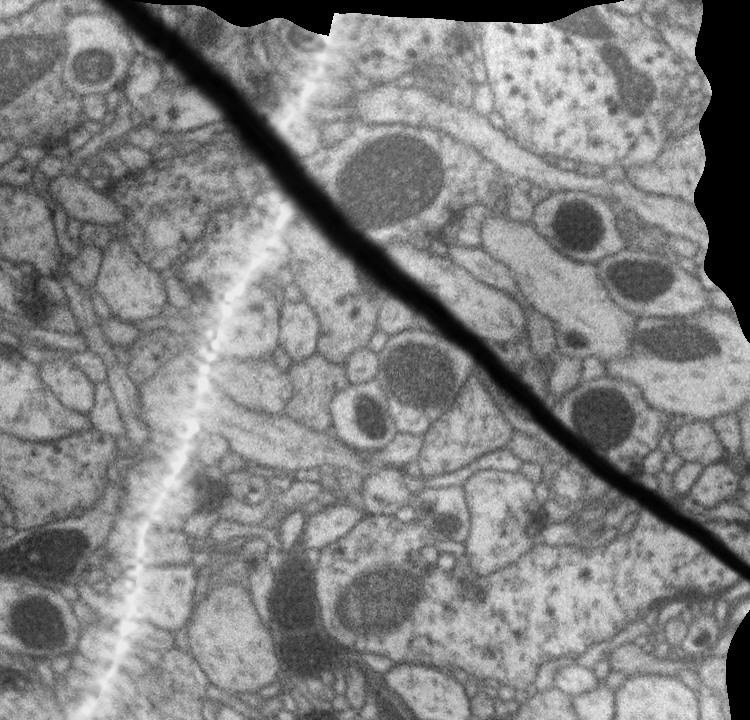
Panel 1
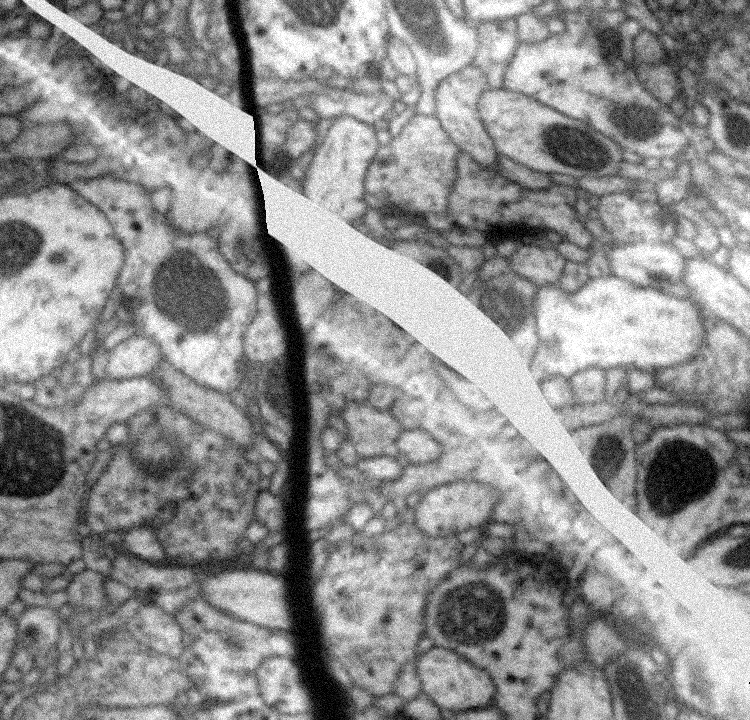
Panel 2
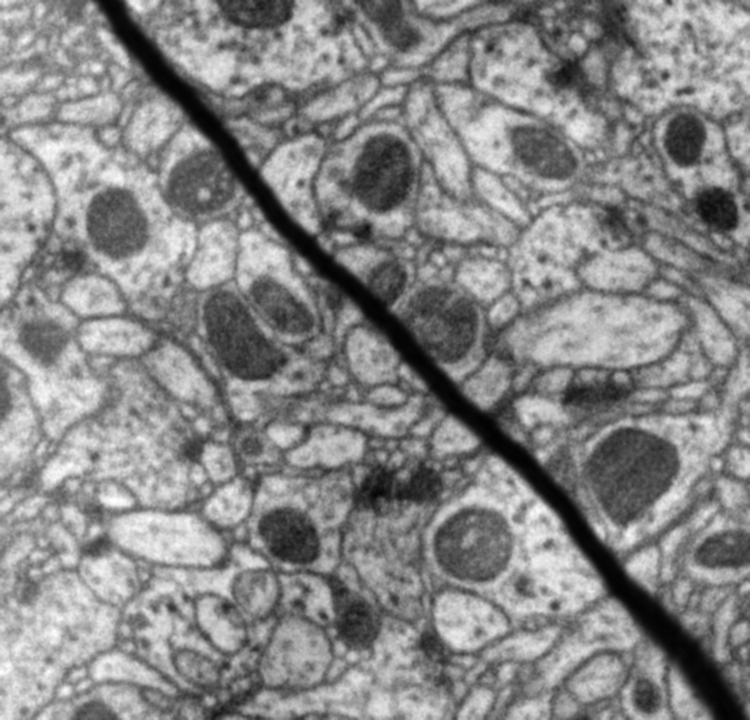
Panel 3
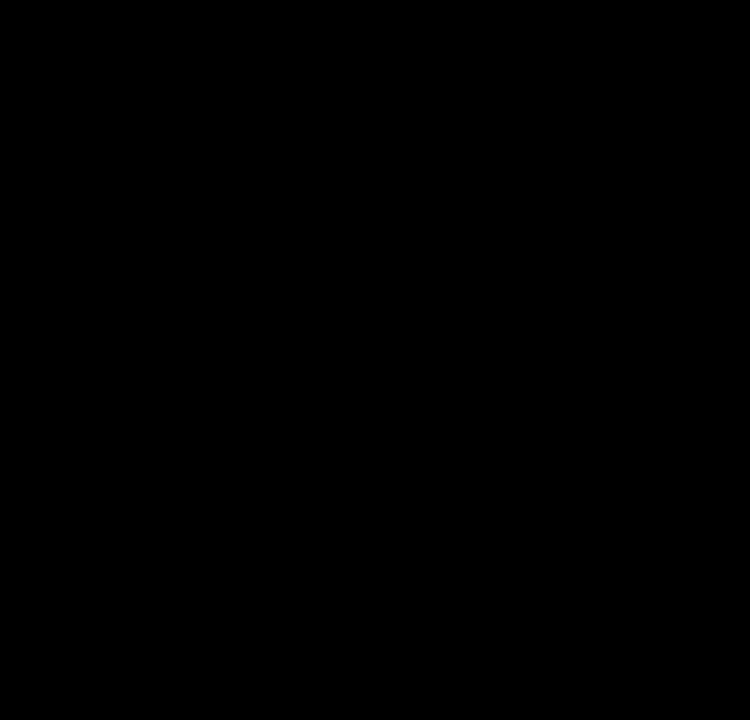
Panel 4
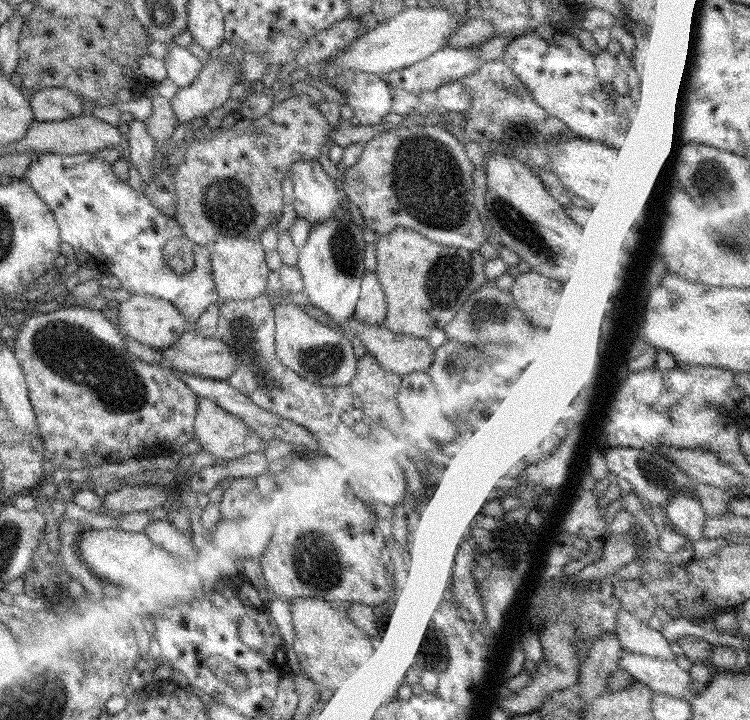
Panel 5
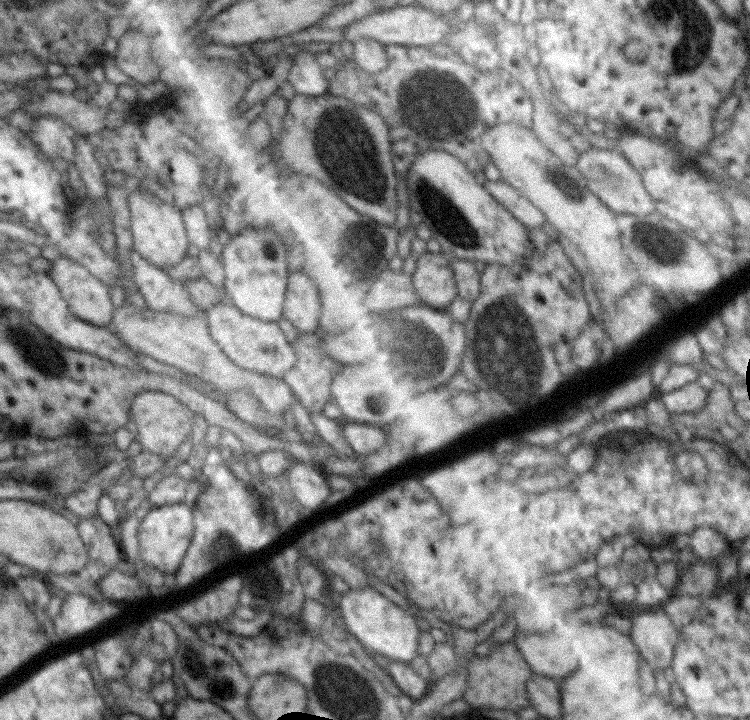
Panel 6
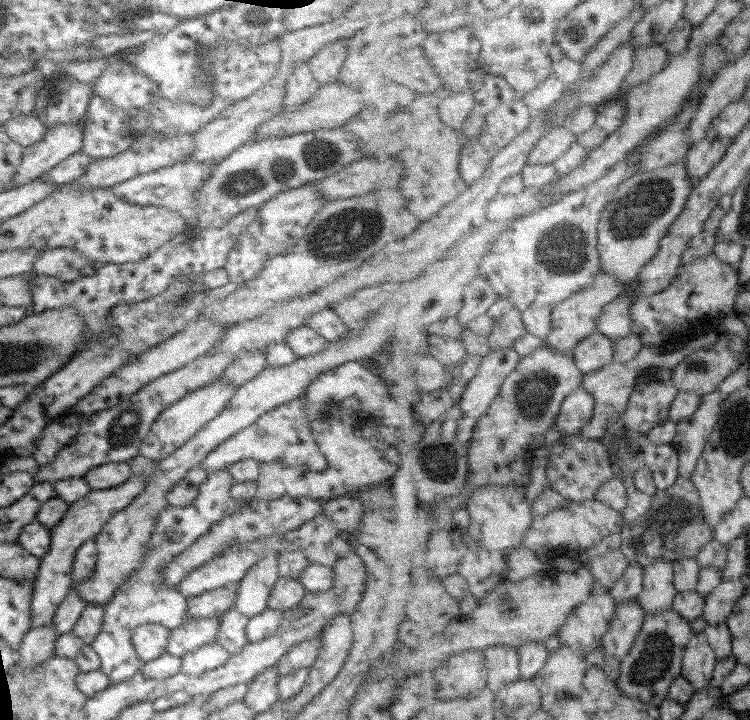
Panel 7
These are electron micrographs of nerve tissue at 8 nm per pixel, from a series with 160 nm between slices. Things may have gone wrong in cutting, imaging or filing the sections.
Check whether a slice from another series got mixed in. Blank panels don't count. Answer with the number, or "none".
7

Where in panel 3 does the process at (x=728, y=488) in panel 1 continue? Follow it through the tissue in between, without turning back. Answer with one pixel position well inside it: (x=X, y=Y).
(x=741, y=462)

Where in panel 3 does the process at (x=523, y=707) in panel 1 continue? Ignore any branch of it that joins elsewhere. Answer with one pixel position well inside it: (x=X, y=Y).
(x=597, y=679)

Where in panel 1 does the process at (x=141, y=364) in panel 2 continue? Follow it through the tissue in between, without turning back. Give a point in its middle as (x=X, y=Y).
(x=70, y=386)

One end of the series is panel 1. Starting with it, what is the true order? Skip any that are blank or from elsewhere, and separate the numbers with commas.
1, 6, 5, 3, 2

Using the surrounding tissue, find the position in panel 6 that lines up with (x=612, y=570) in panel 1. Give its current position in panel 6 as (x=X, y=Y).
(x=560, y=503)

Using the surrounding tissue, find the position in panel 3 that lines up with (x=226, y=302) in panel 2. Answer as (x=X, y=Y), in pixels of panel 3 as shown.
(x=166, y=247)

